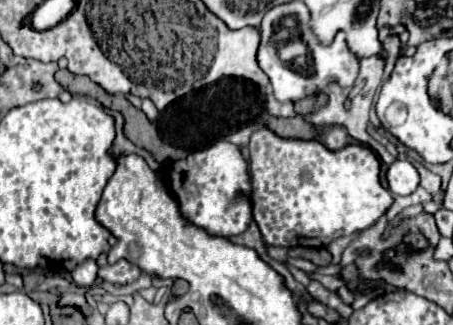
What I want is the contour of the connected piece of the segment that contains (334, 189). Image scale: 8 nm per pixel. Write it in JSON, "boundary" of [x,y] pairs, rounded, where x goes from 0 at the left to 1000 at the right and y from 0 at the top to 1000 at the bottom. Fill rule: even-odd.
{"boundary":[[[572,391],[554,415],[550,465],[558,538],[558,674],[585,754],[709,766],[748,729],[810,705],[868,625],[863,594],[837,557],[841,502],[810,446],[766,446],[748,465],[731,465],[700,428],[629,428],[594,391]]]}

